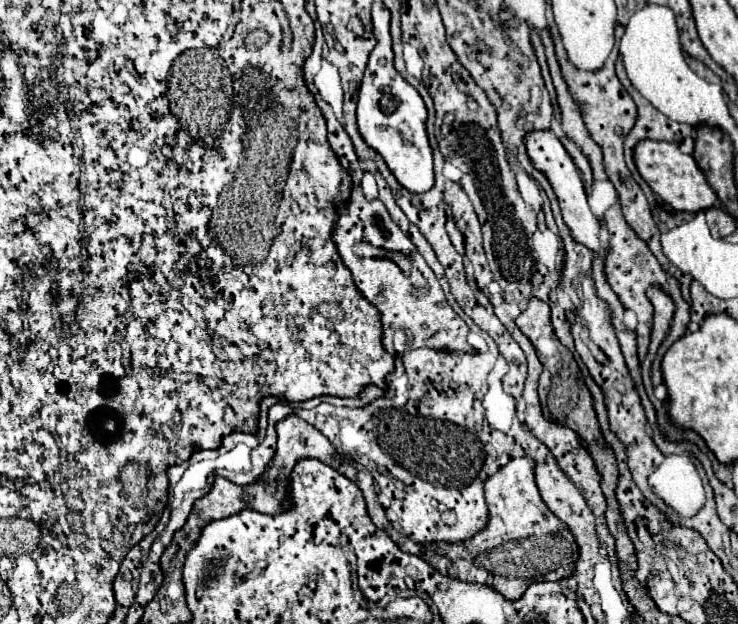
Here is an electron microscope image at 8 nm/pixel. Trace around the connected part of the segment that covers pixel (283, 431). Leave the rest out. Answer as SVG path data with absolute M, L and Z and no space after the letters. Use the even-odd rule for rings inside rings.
M289 414L285 420L275 424L277 430L277 452L269 464L273 468L293 470L295 462L305 458L305 436L323 436L317 428L307 424L295 414Z

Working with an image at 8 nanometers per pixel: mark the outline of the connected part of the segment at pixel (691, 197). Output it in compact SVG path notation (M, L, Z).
M641 140L641 144L637 144L637 148L633 150L633 160L643 180L669 208L677 212L699 212L711 208L717 202L715 192L707 184L693 156L683 154L677 144L665 144L661 140Z

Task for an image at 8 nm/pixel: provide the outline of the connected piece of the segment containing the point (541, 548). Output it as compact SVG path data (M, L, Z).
M527 456L515 458L503 468L499 468L493 476L487 478L485 502L489 508L489 520L487 520L487 526L475 534L481 538L481 556L475 558L475 562L477 562L477 568L487 572L485 584L495 588L505 598L511 598L511 600L519 598L531 582L561 580L561 578L571 576L575 560L577 560L577 544L573 536L569 534L567 526L559 518L555 518L555 514L543 504L539 490L535 486L535 480L533 480L533 468L535 464L531 458Z

